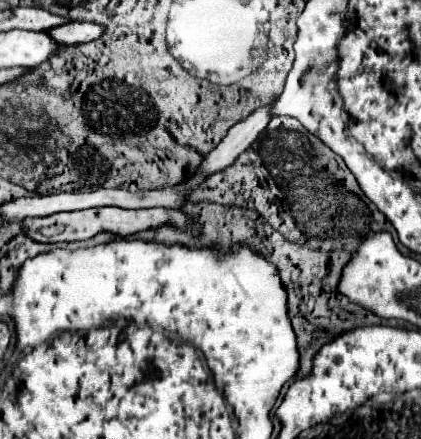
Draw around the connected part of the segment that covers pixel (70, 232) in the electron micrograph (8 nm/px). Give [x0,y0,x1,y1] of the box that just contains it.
[21,207,187,243]

